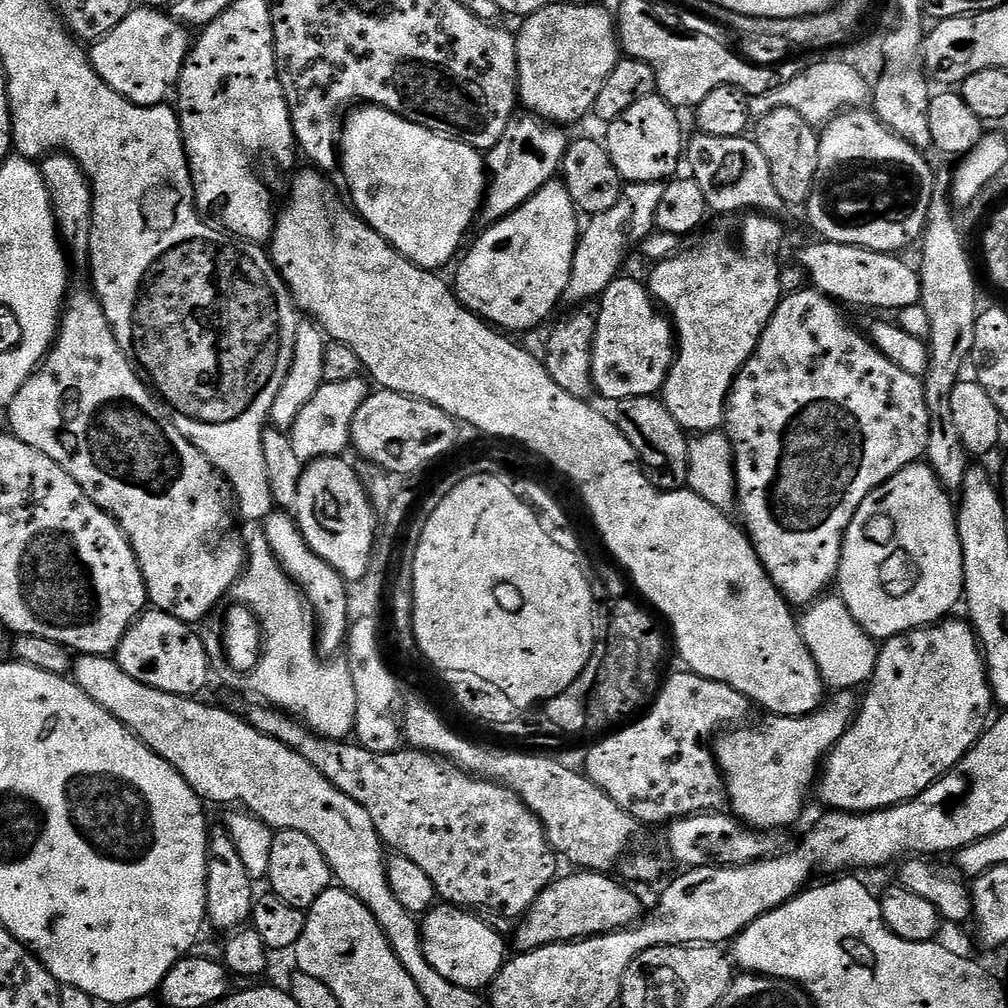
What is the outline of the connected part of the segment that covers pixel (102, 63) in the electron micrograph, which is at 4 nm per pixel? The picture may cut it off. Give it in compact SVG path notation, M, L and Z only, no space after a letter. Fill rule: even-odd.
M136 6L110 34L91 45L90 59L110 90L138 106L153 108L155 104L165 103L169 99L168 91L177 87L192 42L189 29L173 20L167 11Z

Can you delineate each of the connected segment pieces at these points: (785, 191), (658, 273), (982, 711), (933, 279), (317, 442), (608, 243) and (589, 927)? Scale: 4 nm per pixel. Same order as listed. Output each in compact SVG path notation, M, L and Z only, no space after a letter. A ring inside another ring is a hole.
M779 108L770 110L770 114L759 117L754 124L754 139L763 157L770 164L773 186L786 206L792 204L807 205L814 178L818 170L818 146L820 138L817 129L798 114L798 110Z
M744 214L739 219L736 236L740 239L740 248L732 244L726 233L716 232L705 244L685 247L668 260L659 261L646 279L652 299L670 317L678 341L676 361L668 372L662 399L674 422L678 422L678 426L688 434L724 428L724 411L728 408L732 383L754 354L761 334L782 299L780 264L776 261L780 256L780 243L784 240L784 228L779 224L780 220L765 214Z
M945 618L939 624L915 628L912 632L883 641L858 715L823 761L818 792L820 788L820 800L825 809L877 812L913 800L935 780L947 774L980 739L994 709L988 665L984 663L984 653L971 623L964 618L952 619Z
M937 171L934 183L930 188L930 199L928 205L928 220L924 227L922 245L924 249L920 252L920 264L918 271L921 282L921 296L919 303L924 305L926 314L930 317L930 334L927 338L930 359L928 361L928 372L922 377L924 381L924 393L926 394L926 406L930 414L930 438L928 439L928 451L926 463L934 470L940 478L940 484L948 489L949 493L959 493L964 485L966 470L970 467L970 454L962 442L962 434L958 434L958 425L954 423L952 411L950 410L950 398L954 386L960 383L964 363L969 363L972 347L974 346L974 330L976 329L976 314L974 302L978 293L976 287L976 276L972 273L972 264L968 261L968 252L964 249L964 240L960 237L960 228L956 225L956 216L952 213L953 201L950 199L952 191L953 173Z
M355 376L346 382L325 382L320 385L314 398L302 406L302 412L298 414L290 433L294 454L298 454L300 460L311 462L327 456L340 458L345 455L344 451L349 451L354 414L358 414L358 406L362 406L370 395L367 383L367 379Z
M659 180L628 184L611 210L591 217L583 225L570 270L568 289L564 291L564 300L567 303L579 306L595 301L608 289L610 282L614 282L621 275L624 252L631 248L639 249L645 238L651 236L656 228L658 202L662 198L663 189L664 184Z
M576 870L573 871L573 876L561 875L559 878L552 881L547 888L542 890L542 894L533 904L530 905L527 912L524 913L522 919L519 921L520 924L516 928L516 944L517 949L520 952L532 952L535 948L541 948L542 946L550 946L551 944L566 944L569 940L586 940L589 936L604 936L607 932L619 932L622 928L631 928L633 924L637 923L641 919L642 911L640 912L640 900L631 892L628 888L623 888L616 880L611 880L611 875L603 872L590 872L587 870Z

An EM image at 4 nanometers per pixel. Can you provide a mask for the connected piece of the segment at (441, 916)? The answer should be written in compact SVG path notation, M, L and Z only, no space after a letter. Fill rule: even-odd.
M437 903L423 913L420 937L426 954L426 962L430 962L430 966L434 966L434 970L438 970L438 974L442 974L442 978L446 978L446 982L459 988L484 990L491 985L492 979L502 970L506 953L504 953L503 938L486 921L479 920L476 916L479 915L455 904Z

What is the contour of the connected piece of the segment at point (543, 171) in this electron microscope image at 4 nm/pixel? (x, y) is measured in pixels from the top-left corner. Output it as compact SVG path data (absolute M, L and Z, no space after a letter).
M517 114L512 117L503 138L486 152L486 191L479 214L485 225L496 224L518 210L518 206L525 204L561 171L564 151L570 143L564 132L563 127L553 126L538 116Z

